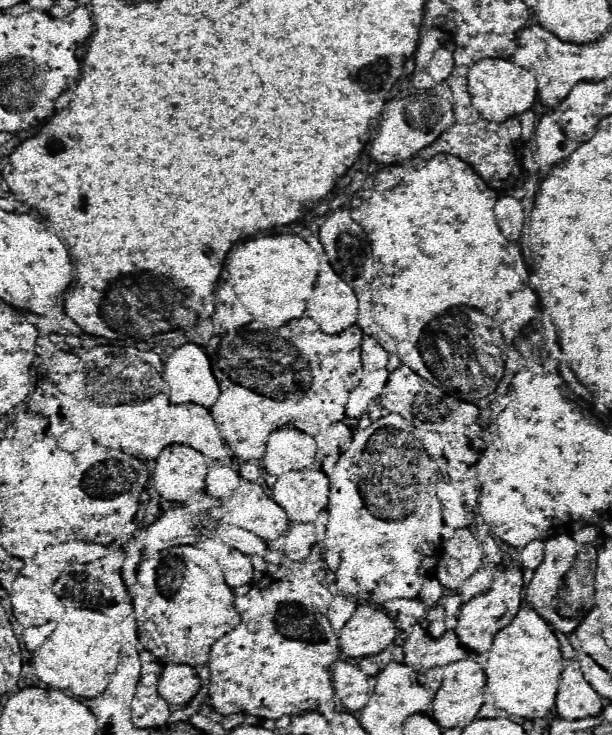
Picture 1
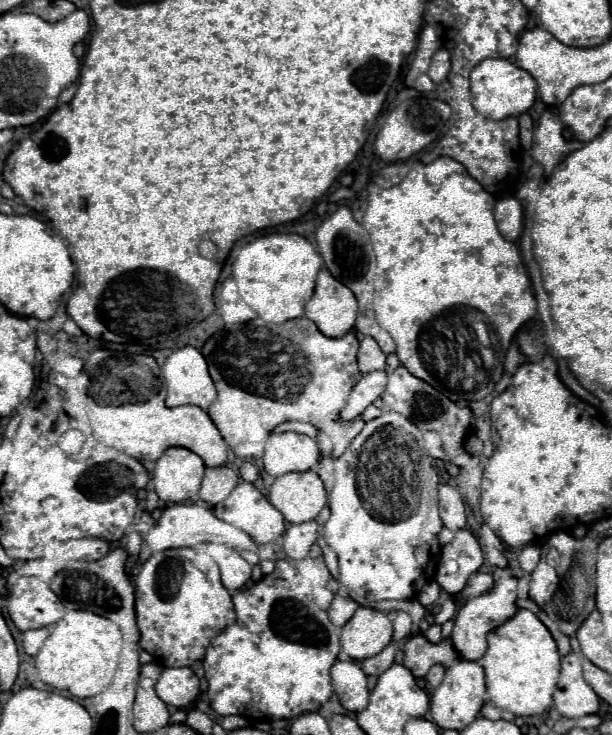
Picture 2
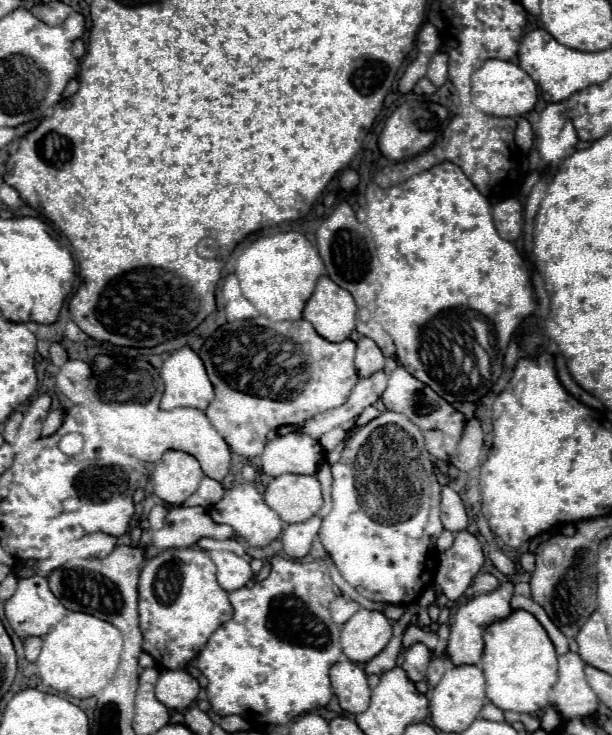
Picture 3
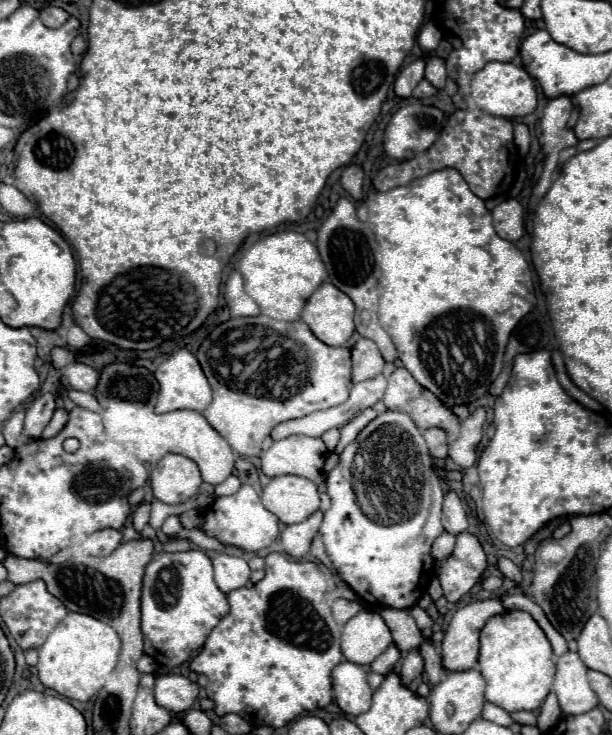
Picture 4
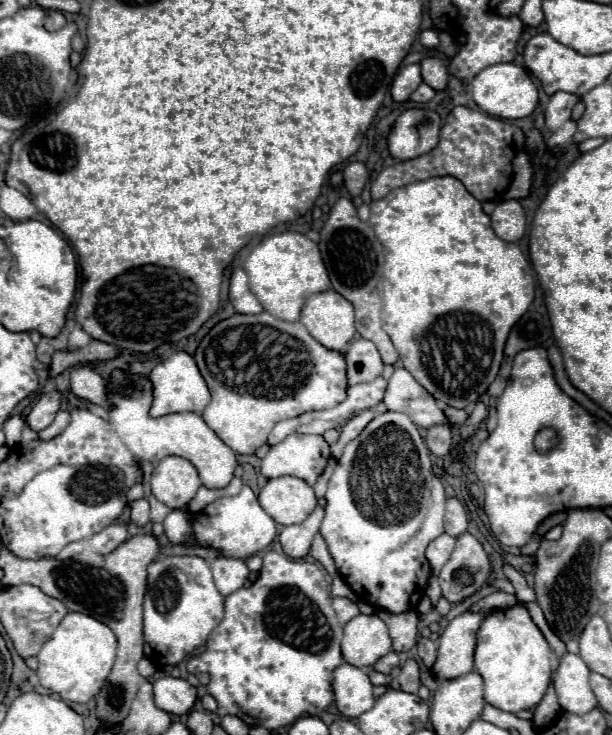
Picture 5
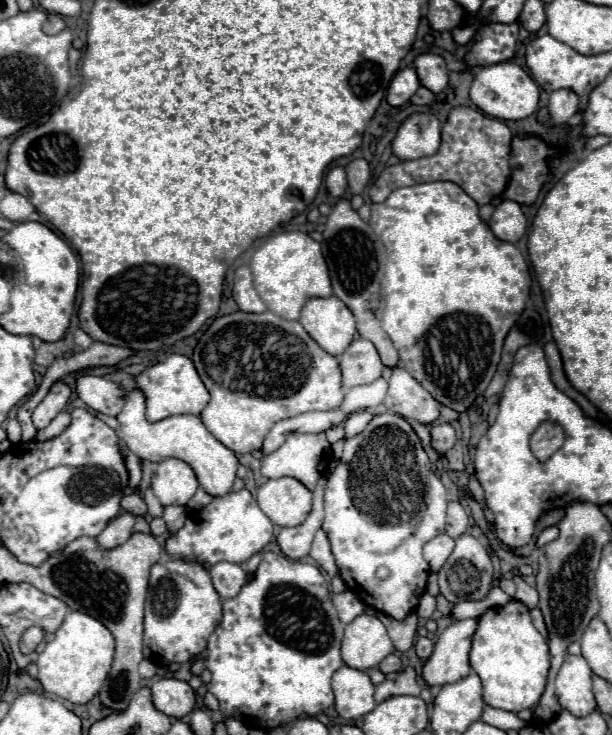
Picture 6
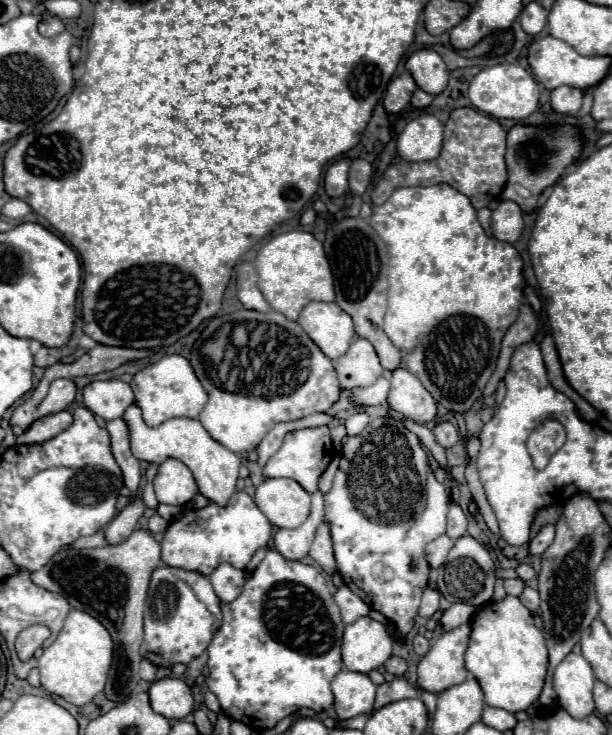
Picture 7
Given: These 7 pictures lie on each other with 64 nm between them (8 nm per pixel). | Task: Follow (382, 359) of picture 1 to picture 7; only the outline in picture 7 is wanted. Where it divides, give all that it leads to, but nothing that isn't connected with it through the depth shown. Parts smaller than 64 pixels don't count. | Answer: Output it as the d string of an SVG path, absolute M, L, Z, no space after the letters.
M356 338L348 352L334 362L334 368L342 388L372 386L384 372L372 344L364 338Z

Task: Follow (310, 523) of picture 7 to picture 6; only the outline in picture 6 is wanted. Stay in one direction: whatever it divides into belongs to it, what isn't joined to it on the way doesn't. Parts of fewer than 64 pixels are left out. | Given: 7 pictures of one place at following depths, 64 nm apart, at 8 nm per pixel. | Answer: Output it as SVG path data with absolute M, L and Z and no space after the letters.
M320 478L314 494L314 504L312 504L312 512L310 516L294 528L282 528L278 532L278 546L282 550L282 554L286 554L288 558L300 560L304 556L308 556L310 552L310 544L314 540L316 530L322 526L322 518L324 518L324 486L328 482L327 478Z

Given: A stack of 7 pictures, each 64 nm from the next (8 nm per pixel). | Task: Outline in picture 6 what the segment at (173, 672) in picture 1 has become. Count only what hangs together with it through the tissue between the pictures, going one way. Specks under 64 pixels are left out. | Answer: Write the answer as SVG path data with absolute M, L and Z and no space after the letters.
M160 678L152 684L152 704L170 718L182 718L192 712L196 704L194 690L188 682L176 678Z

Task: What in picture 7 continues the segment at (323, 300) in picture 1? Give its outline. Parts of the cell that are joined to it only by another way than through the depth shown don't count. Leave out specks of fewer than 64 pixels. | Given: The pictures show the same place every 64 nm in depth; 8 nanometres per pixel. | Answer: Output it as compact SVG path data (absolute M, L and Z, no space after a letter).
M310 302L300 312L298 324L330 360L338 360L354 338L352 318L336 302Z

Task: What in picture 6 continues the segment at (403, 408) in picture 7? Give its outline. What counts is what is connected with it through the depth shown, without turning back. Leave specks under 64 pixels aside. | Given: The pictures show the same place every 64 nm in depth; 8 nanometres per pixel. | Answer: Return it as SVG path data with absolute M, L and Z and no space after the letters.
M394 368L390 388L384 400L386 408L420 424L430 424L438 418L438 402L430 392L404 368Z

